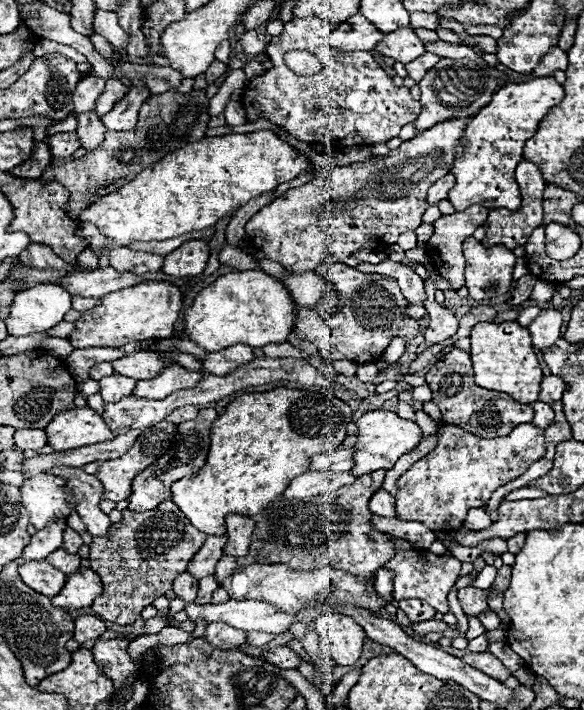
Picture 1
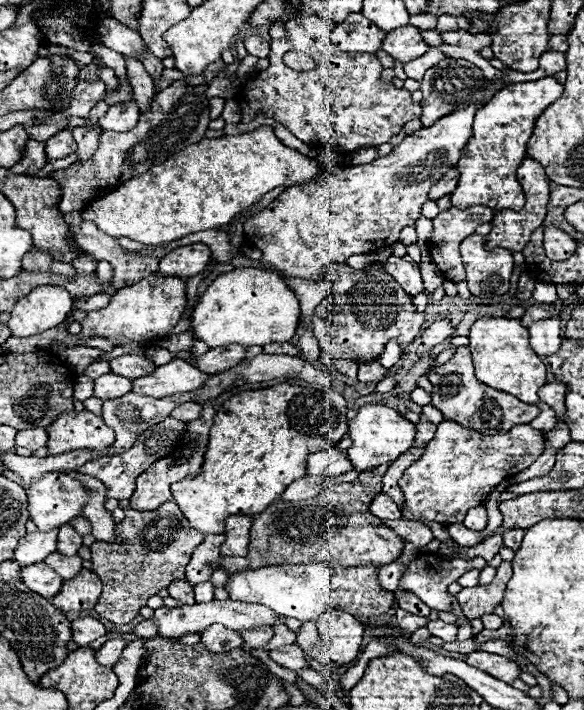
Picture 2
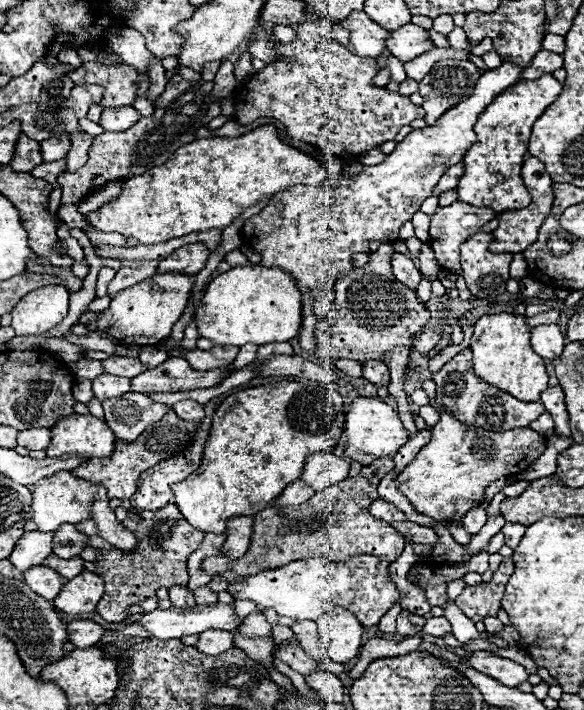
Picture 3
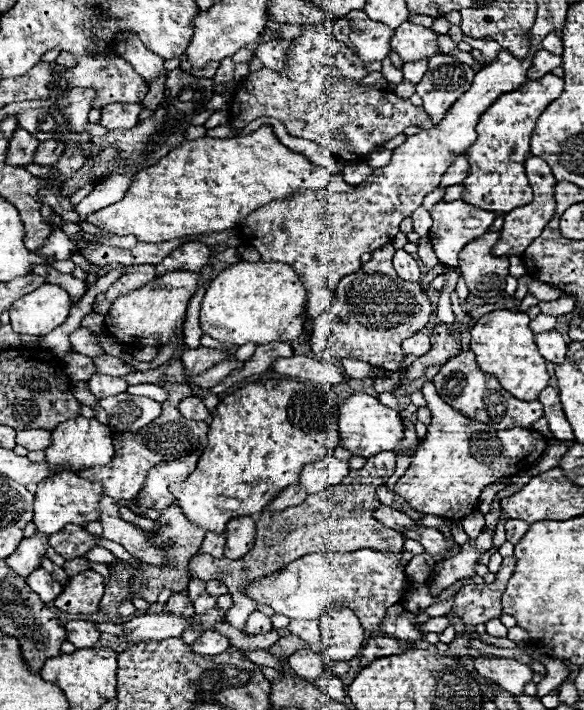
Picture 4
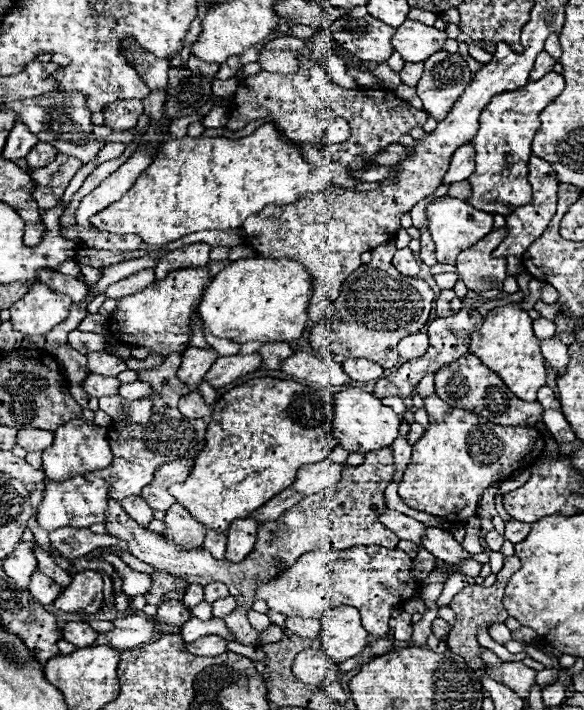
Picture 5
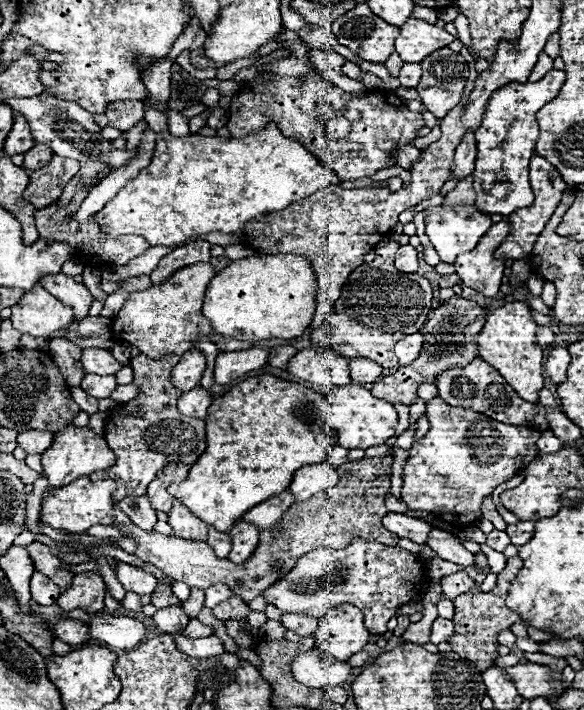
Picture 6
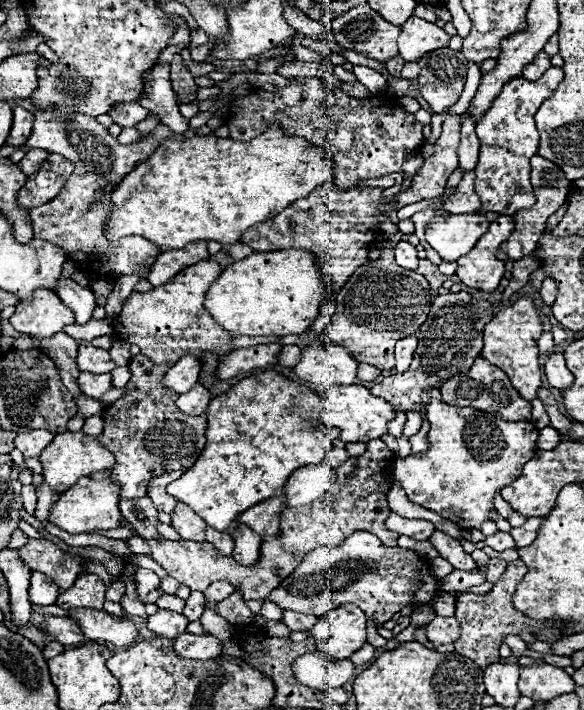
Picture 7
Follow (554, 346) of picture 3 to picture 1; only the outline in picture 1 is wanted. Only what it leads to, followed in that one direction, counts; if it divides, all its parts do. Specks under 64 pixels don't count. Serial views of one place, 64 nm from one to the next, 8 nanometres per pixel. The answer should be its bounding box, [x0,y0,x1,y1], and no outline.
[528,310,562,352]

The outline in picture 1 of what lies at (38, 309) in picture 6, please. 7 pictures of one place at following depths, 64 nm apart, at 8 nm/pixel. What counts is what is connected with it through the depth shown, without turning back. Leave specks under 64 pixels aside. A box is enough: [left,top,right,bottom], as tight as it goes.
[6,284,72,336]

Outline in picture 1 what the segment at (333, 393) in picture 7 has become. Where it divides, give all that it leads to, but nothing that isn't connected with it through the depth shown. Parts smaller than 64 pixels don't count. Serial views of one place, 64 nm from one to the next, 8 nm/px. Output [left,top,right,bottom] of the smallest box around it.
[352,410,420,476]

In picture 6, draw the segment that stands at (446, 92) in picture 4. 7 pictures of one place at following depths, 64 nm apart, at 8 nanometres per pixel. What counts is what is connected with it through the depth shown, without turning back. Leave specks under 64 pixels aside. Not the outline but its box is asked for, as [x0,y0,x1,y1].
[418,48,468,118]

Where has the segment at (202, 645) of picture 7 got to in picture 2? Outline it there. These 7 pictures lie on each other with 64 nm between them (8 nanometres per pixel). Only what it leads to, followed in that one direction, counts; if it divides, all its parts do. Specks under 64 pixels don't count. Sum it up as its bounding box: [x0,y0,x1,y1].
[202,626,242,652]

